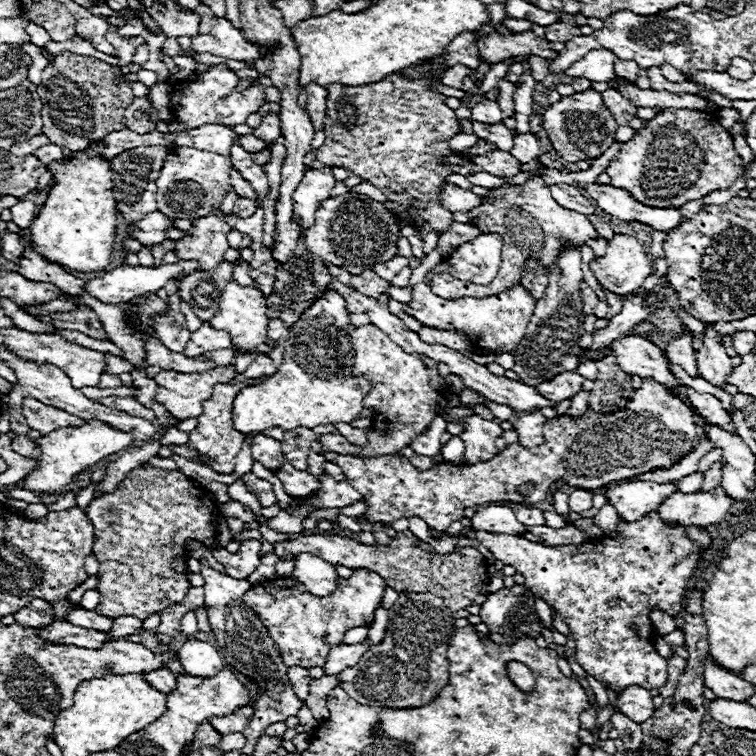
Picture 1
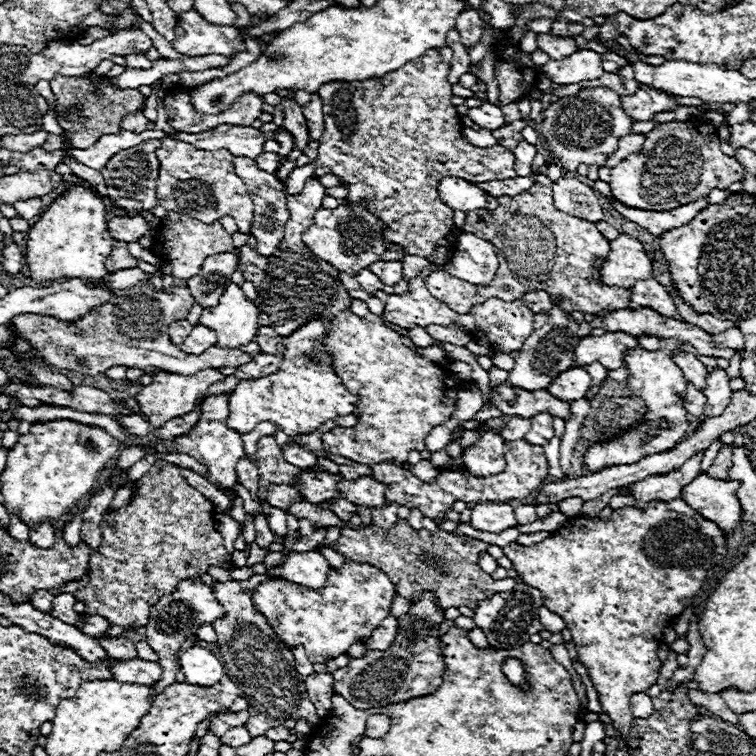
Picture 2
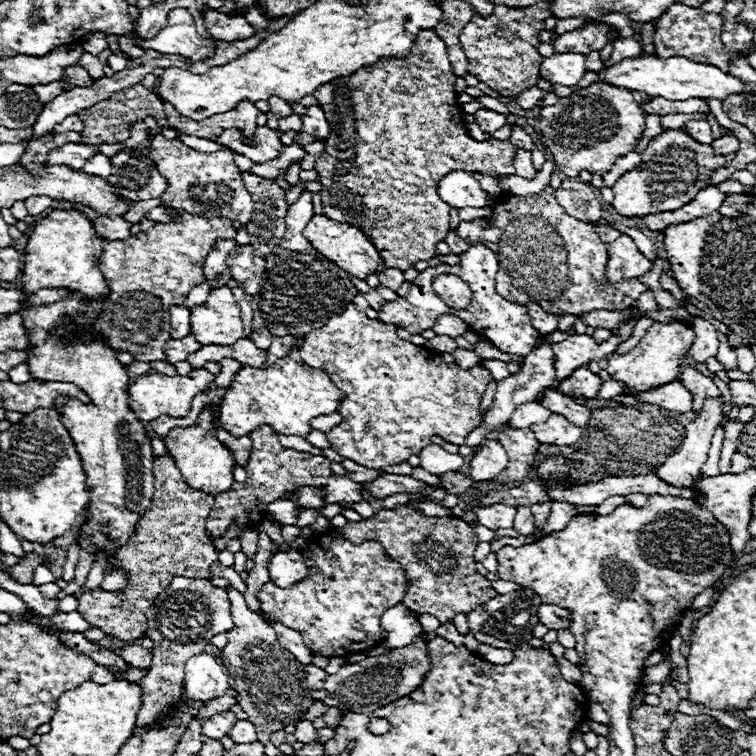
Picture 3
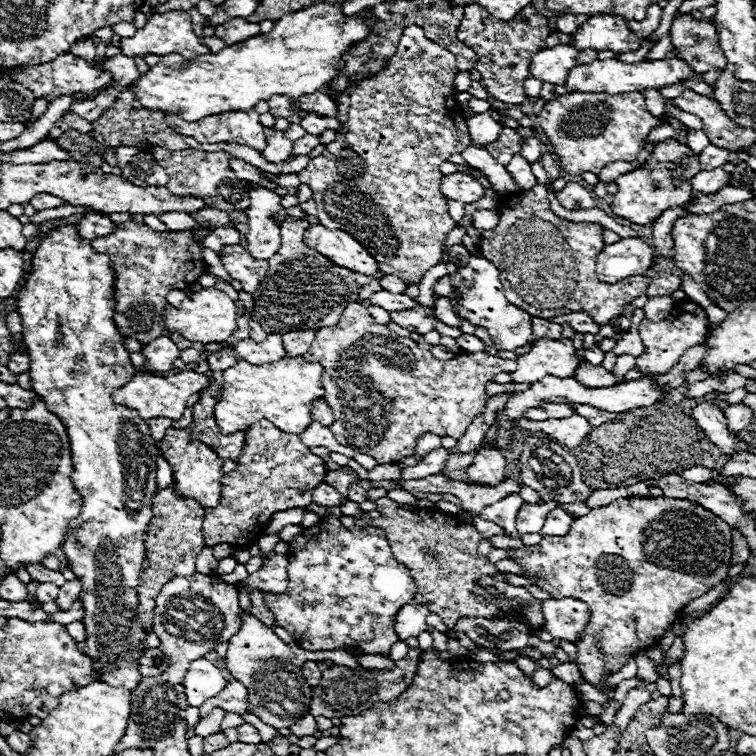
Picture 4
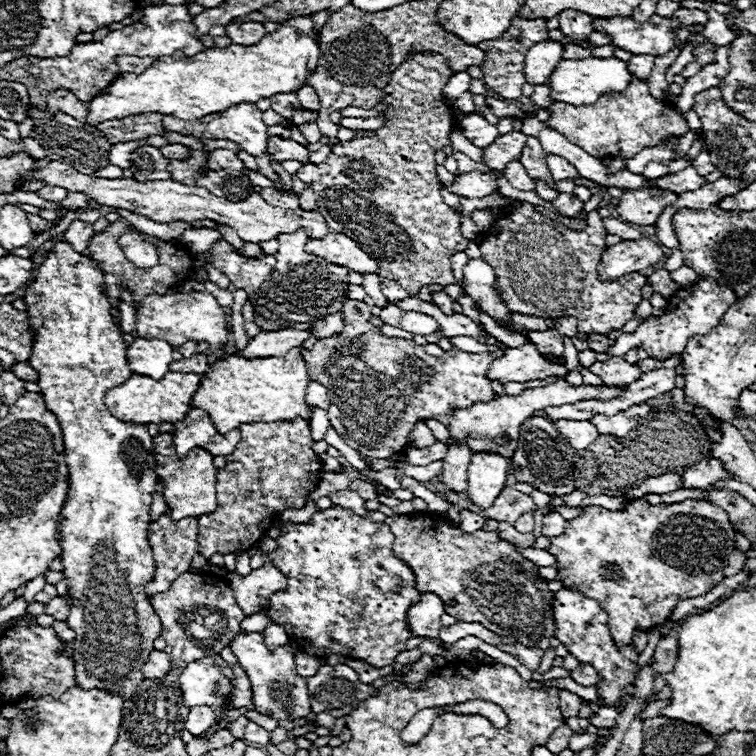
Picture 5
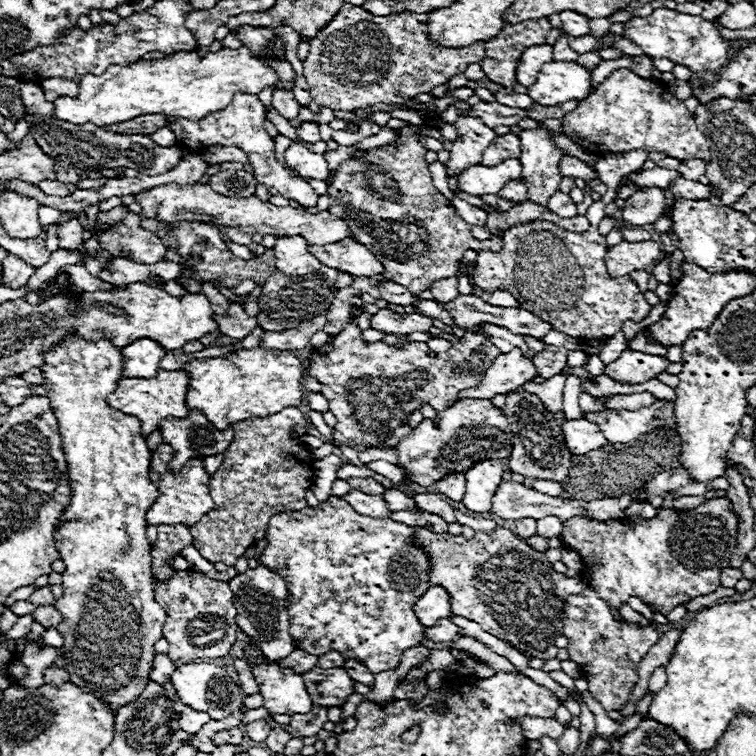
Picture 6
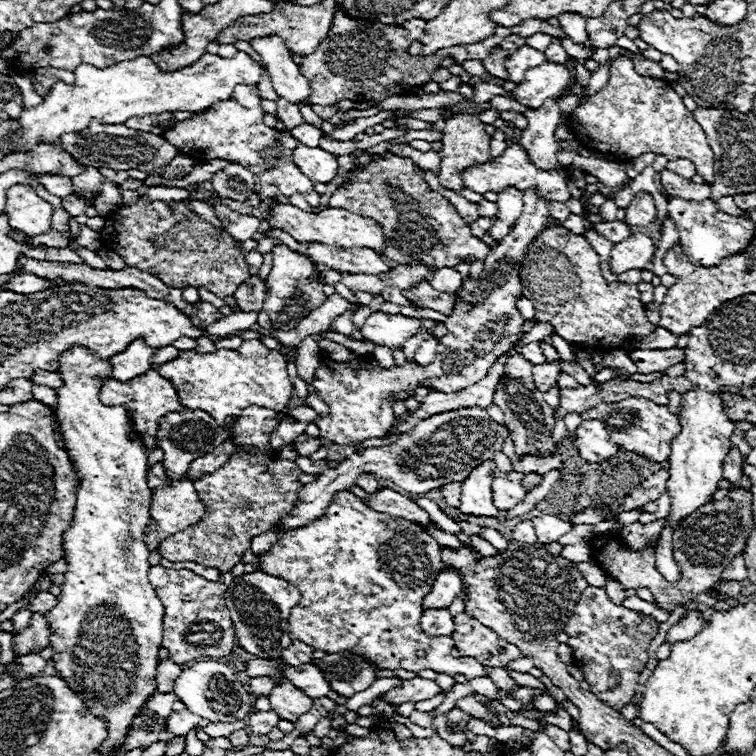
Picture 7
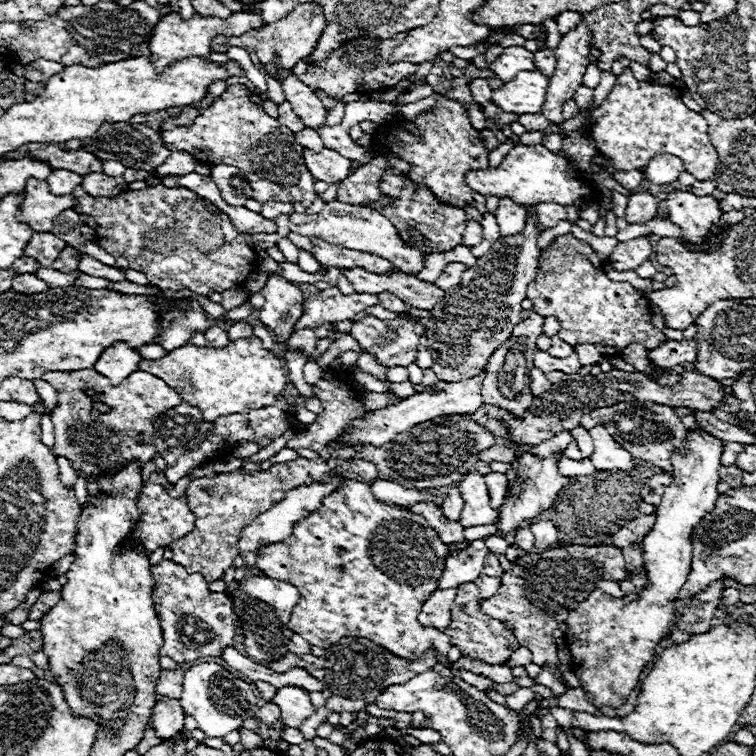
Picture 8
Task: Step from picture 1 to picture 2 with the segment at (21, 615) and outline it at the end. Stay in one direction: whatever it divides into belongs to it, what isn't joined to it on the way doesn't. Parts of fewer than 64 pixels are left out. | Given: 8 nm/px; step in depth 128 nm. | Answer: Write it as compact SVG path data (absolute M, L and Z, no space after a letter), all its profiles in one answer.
M40 590L30 596L30 602L36 604L36 608L40 608L42 612L48 612L48 608L52 606L52 600L54 600L54 594L50 594L48 590Z

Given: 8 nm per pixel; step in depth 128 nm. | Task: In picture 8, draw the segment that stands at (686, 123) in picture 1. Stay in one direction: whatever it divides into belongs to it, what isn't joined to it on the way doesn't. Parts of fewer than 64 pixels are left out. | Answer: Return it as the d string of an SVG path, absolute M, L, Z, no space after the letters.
M634 192L628 198L628 208L626 208L626 220L630 224L644 224L648 220L654 220L658 212L658 198L654 198L648 192Z

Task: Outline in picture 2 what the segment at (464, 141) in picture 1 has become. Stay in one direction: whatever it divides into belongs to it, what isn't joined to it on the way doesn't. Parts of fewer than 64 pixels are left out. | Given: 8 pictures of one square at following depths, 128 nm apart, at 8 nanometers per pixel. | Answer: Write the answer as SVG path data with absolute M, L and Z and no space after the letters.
M464 128L462 134L464 134L464 138L466 138L470 144L474 144L474 146L496 146L496 138L494 134L488 132L488 130L476 132L476 130L472 130L472 128Z

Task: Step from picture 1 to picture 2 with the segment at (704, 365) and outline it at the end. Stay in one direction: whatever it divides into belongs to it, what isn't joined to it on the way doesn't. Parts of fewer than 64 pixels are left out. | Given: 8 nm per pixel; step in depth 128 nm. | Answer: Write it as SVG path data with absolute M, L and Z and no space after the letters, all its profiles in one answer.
M716 368L712 374L708 374L708 386L704 388L704 396L706 396L706 408L704 408L704 416L698 418L698 424L694 428L694 432L698 430L698 426L706 420L706 418L714 418L720 416L724 412L724 408L730 404L730 396L732 390L728 386L728 376L722 368Z

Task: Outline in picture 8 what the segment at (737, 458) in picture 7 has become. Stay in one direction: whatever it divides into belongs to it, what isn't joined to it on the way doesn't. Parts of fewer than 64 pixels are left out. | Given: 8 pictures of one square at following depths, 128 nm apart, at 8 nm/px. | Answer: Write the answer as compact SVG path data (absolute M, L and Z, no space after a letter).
M722 442L722 444L724 444L722 464L724 464L724 466L730 466L730 464L736 462L736 456L738 456L738 452L742 452L744 444L740 444L740 442Z

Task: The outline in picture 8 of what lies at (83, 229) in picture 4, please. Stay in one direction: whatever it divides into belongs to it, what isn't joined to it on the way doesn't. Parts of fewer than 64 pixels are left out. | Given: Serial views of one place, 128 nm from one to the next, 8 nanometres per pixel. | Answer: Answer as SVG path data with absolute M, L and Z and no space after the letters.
M36 232L36 236L32 236L32 240L26 244L24 256L34 258L44 268L48 268L48 266L52 266L52 262L58 258L58 254L64 248L66 248L66 242L56 238L54 234L50 234L50 232Z

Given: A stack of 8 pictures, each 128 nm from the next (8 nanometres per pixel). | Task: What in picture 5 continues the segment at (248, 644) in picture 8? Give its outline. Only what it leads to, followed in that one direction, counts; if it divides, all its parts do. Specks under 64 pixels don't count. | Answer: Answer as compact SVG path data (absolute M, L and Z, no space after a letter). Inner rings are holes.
M266 562L262 568L252 570L248 576L228 574L228 584L238 606L244 610L244 616L252 616L256 612L266 614L270 610L270 594L284 590L286 578L274 564ZM270 620L270 624L262 632L262 636L264 636L264 644L268 646L268 650L274 650L278 646L288 646L290 644L290 638L288 638L284 626L274 622L274 620Z

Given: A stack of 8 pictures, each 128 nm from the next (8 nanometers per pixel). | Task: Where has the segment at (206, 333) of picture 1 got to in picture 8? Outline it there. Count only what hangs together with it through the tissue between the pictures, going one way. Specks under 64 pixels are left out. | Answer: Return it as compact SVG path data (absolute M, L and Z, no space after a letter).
M124 342L108 346L102 354L100 360L96 360L94 370L104 374L106 378L110 378L112 384L120 384L120 380L124 380L124 376L130 376L132 372L136 372L136 364L140 362L140 354L134 348L128 348Z

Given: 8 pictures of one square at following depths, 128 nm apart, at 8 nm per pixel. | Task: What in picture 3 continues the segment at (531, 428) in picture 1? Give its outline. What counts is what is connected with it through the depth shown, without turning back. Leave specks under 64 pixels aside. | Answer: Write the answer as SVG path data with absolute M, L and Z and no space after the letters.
M552 414L546 422L532 424L532 432L538 442L556 446L572 446L582 436L582 428L568 422L562 414Z

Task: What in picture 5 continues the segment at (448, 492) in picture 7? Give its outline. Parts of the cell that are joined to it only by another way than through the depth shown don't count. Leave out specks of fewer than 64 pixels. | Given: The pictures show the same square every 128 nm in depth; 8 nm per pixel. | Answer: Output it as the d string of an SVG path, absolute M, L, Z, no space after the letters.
M450 448L444 458L444 468L438 474L438 480L444 484L446 490L454 494L466 492L466 468L470 464L468 448Z

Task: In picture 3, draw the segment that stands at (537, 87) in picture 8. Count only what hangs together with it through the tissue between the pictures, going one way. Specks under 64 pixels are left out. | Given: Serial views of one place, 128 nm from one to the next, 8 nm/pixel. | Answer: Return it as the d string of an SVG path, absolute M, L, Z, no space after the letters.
M638 56L638 58L626 58L614 66L604 66L598 72L598 82L606 82L618 88L646 92L650 96L662 96L666 100L688 100L692 96L700 98L718 98L724 100L724 96L742 92L744 82L736 80L734 76L728 76L716 66L696 64L686 58L658 58L658 56Z

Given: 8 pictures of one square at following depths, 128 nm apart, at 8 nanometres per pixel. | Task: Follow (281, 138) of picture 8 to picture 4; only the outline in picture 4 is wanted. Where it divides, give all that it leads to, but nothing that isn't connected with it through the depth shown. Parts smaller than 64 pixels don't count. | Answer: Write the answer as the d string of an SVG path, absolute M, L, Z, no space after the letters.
M252 108L248 112L232 110L224 114L206 116L196 124L188 124L178 116L166 114L166 124L184 136L192 136L200 140L200 144L214 144L214 142L238 142L250 146L258 152L266 148L264 126L260 124L260 114Z

